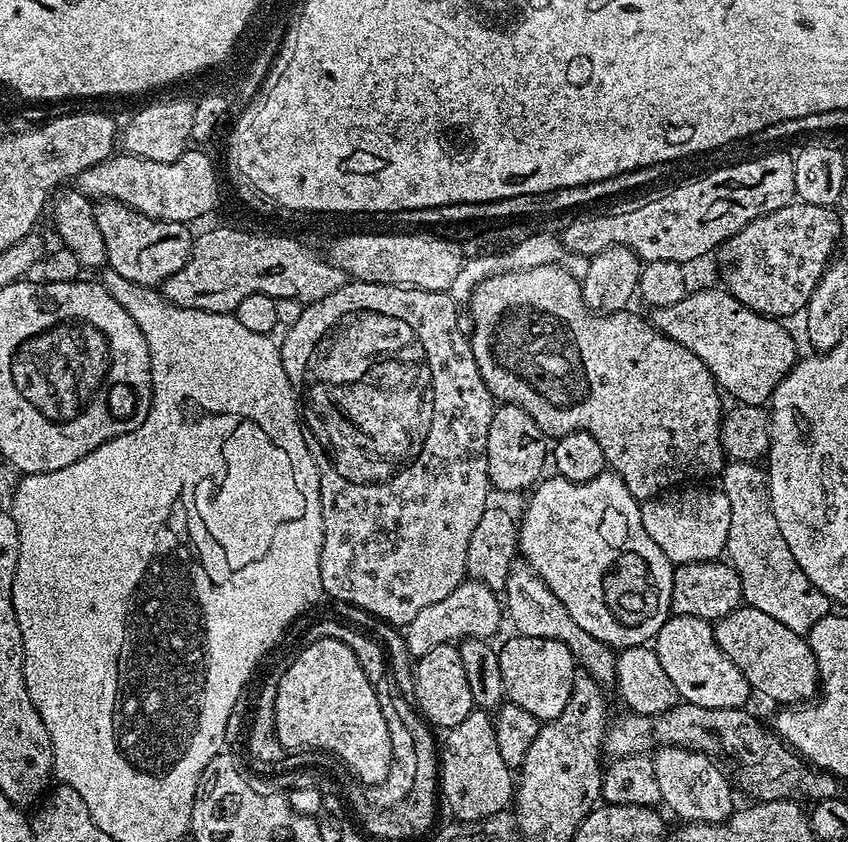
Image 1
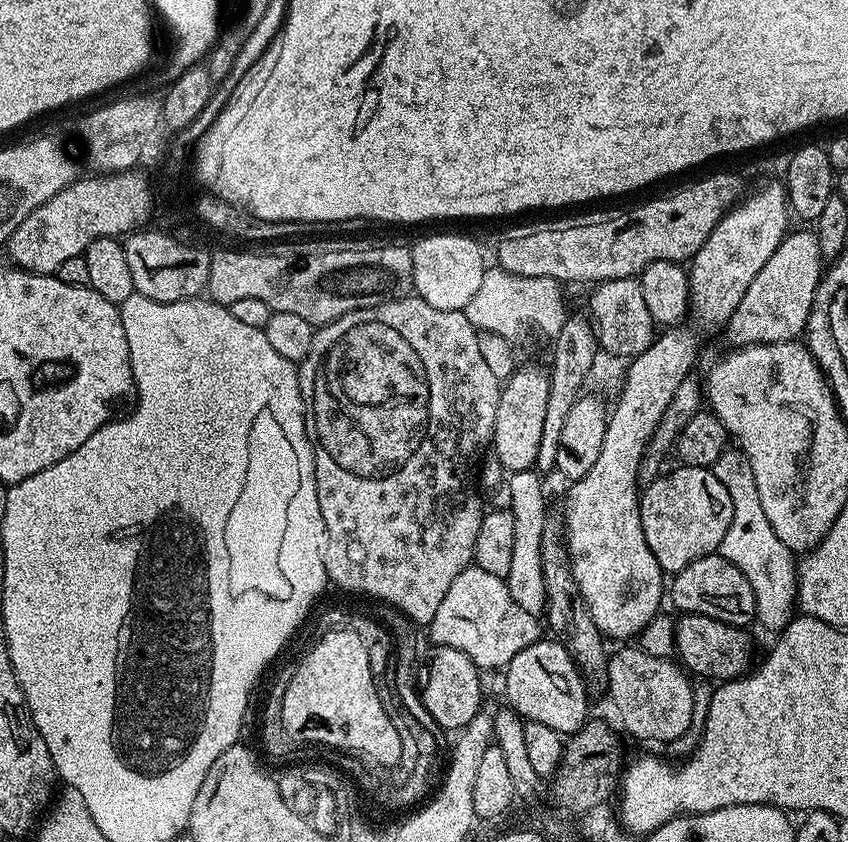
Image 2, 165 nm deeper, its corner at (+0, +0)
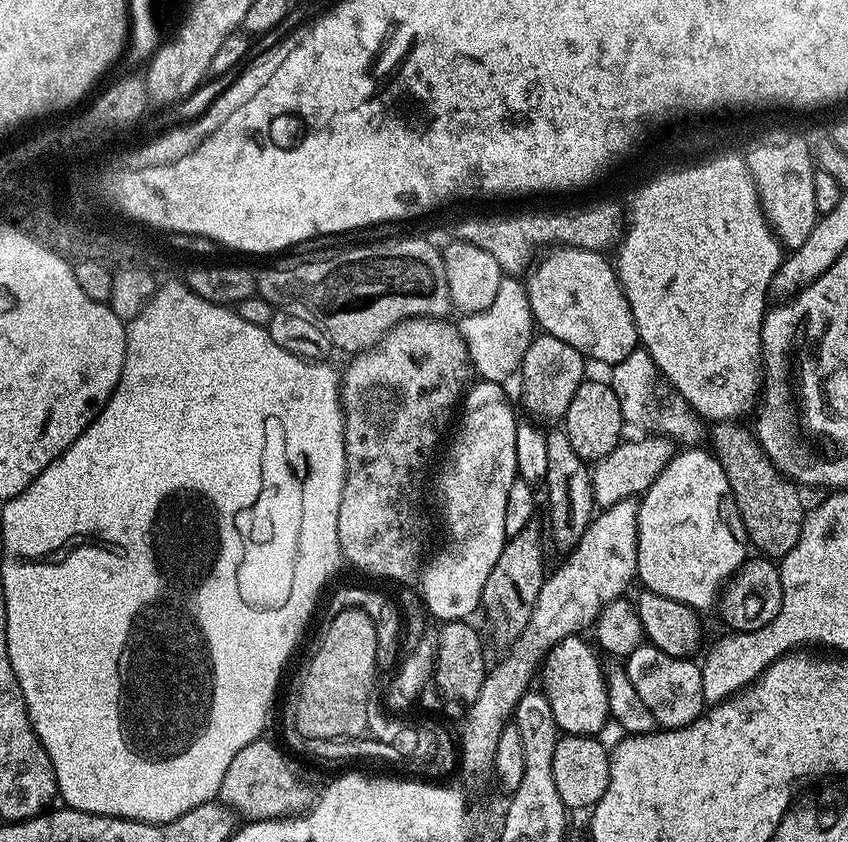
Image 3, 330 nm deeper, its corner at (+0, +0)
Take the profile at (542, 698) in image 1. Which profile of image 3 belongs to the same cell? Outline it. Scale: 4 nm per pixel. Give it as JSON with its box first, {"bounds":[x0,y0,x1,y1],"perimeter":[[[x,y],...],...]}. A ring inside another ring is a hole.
{"bounds":[542,635,610,737],"perimeter":[[[579,635],[566,637],[558,642],[544,657],[542,674],[544,670],[544,685],[542,691],[545,699],[550,704],[550,710],[554,714],[554,722],[561,733],[570,736],[594,736],[599,737],[604,723],[609,723],[610,717],[607,706],[607,686],[605,684],[602,660],[592,653],[593,645],[582,640]]]}

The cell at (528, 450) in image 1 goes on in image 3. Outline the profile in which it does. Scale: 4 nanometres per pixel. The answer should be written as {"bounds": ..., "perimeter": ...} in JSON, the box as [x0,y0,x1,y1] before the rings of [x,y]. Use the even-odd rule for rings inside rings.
{"bounds":[518,334,586,421],"perimeter":[[[547,334],[537,335],[529,344],[518,373],[519,379],[524,379],[525,410],[544,420],[563,421],[570,398],[574,398],[574,390],[578,390],[578,386],[586,379],[584,364],[585,357],[574,350],[574,346]]]}

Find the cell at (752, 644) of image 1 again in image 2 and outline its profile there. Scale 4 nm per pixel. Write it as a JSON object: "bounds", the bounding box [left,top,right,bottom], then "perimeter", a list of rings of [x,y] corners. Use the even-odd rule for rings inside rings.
{"bounds":[674,612,753,682],"perimeter":[[[693,612],[681,615],[679,619],[674,624],[674,652],[677,657],[680,655],[679,663],[693,677],[723,682],[736,679],[753,667],[752,640],[744,633],[747,631],[743,627]]]}

